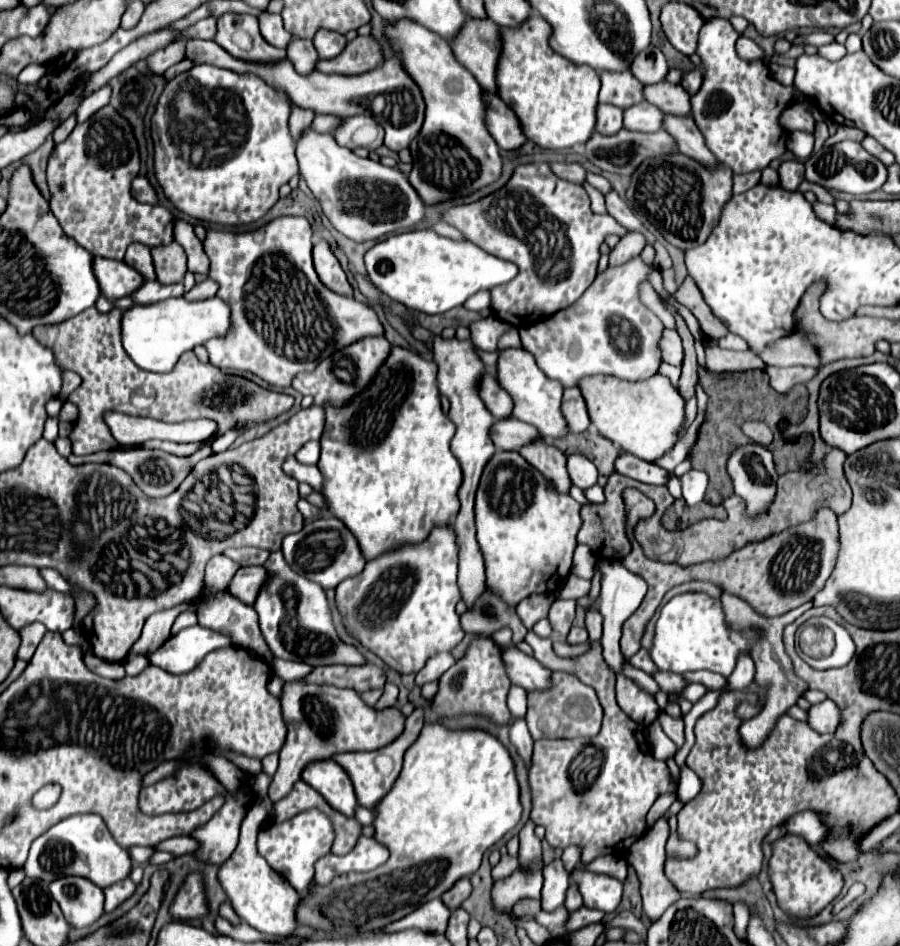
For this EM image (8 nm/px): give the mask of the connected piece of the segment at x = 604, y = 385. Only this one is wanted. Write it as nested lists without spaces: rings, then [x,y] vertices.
[[[662,374],[632,384],[612,376],[588,376],[578,386],[588,404],[592,424],[604,438],[620,444],[624,452],[654,462],[668,454],[680,440],[686,420],[684,400]]]

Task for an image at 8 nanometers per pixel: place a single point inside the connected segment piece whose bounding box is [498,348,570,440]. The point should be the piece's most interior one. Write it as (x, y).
(537, 399)

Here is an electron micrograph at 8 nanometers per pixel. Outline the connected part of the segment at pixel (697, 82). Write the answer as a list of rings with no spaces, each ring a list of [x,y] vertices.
[[[698,68],[690,70],[690,72],[684,76],[682,86],[684,86],[684,90],[686,90],[688,94],[696,94],[696,92],[698,92],[698,88],[702,86],[702,72],[700,72]]]

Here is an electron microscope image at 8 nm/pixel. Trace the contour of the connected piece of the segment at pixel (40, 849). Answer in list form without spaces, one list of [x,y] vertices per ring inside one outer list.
[[[76,814],[54,824],[32,842],[24,872],[30,878],[40,878],[46,882],[54,882],[64,876],[82,876],[96,886],[106,888],[130,876],[130,854],[114,842],[114,836],[110,836],[110,830],[102,818],[96,814]]]

